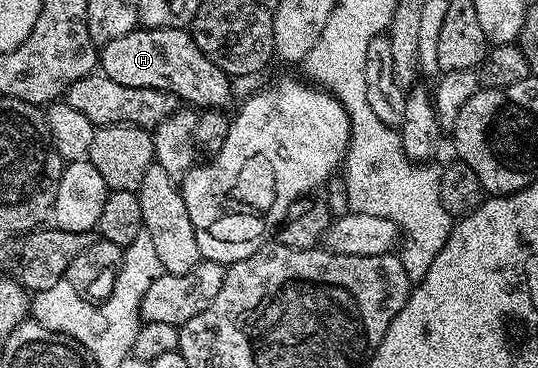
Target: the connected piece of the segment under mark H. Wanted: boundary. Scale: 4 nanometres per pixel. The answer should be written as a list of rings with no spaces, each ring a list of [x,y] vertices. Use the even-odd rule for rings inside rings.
[[[138,27],[132,33],[123,35],[123,39],[111,39],[111,43],[100,46],[99,69],[106,73],[115,83],[123,83],[123,87],[151,87],[166,89],[190,106],[205,109],[221,109],[233,97],[233,89],[229,74],[224,73],[218,65],[193,42],[192,36],[185,29],[147,29]]]

